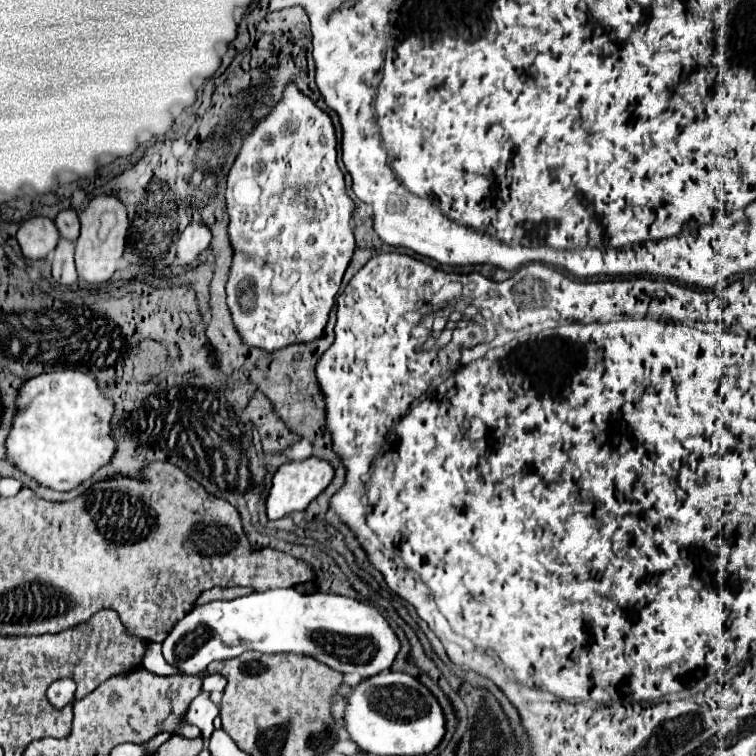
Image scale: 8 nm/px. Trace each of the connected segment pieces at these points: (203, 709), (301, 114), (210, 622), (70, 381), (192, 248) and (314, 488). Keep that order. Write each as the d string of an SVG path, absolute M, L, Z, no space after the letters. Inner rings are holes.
M203 692L201 696L197 696L187 710L187 722L203 730L203 738L209 738L213 734L215 716L219 716L219 708L211 702L209 692Z
M287 84L283 102L279 102L271 114L257 122L251 134L245 136L241 152L227 176L225 198L231 216L229 236L235 252L227 280L227 306L235 328L247 346L273 352L295 342L311 342L313 338L319 338L327 324L335 294L341 288L341 278L355 250L351 228L353 200L345 192L335 144L331 118L319 110L311 98L299 94L295 84ZM303 162L307 162L307 170L303 170L303 178L299 178L295 170L301 170Z
M295 588L255 592L235 600L215 600L197 606L173 626L171 634L163 642L165 660L171 666L179 666L179 670L183 670L187 676L199 676L209 662L227 660L231 656L243 654L245 650L259 650L265 654L277 654L277 652L311 654L319 662L343 674L359 674L363 678L369 678L391 668L395 656L401 650L401 642L395 630L389 626L389 622L375 606L339 594L301 594Z
M63 370L31 378L21 388L19 414L5 442L7 458L39 484L53 490L75 490L97 470L107 466L117 452L111 418L115 402L107 398L95 376Z
M191 222L179 242L177 242L177 260L183 266L189 266L211 242L211 230L203 222Z
M305 458L305 460L293 460L293 462L285 462L277 474L273 476L273 486L271 486L271 492L269 492L269 498L267 498L267 516L269 520L277 520L277 518L283 518L291 512L297 512L297 510L305 510L309 506L311 500L315 500L333 480L335 476L335 470L333 466L323 460L323 458Z

